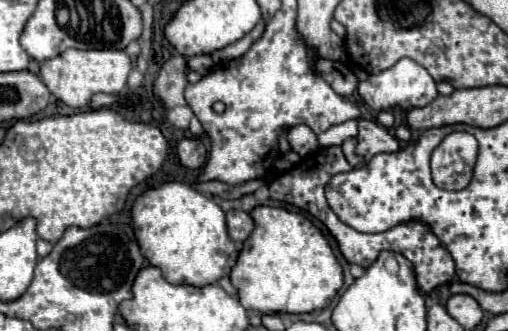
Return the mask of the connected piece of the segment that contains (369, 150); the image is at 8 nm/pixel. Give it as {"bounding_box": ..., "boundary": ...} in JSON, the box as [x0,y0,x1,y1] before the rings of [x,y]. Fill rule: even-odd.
{"bounding_box":[356,119,400,161],"boundary":[[[358,119],[358,137],[356,139],[358,139],[356,153],[364,161],[370,161],[378,153],[394,153],[394,151],[400,151],[398,139],[390,133],[390,129],[378,125],[376,121]]]}

